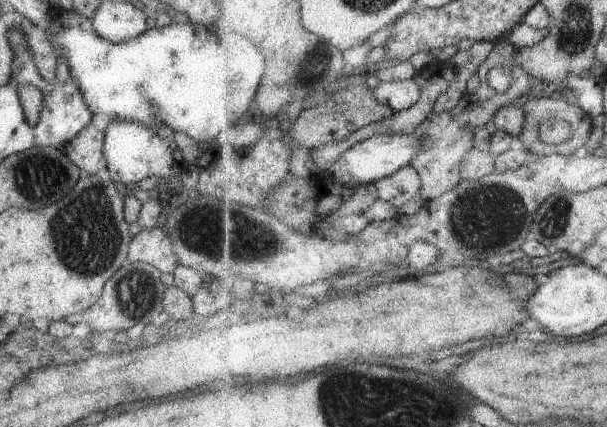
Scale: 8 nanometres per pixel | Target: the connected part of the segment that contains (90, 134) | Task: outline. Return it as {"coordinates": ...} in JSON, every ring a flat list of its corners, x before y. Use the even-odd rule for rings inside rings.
{"coordinates":[[88,123,64,145,62,151,83,175,94,175,106,166,102,145,103,132]]}

